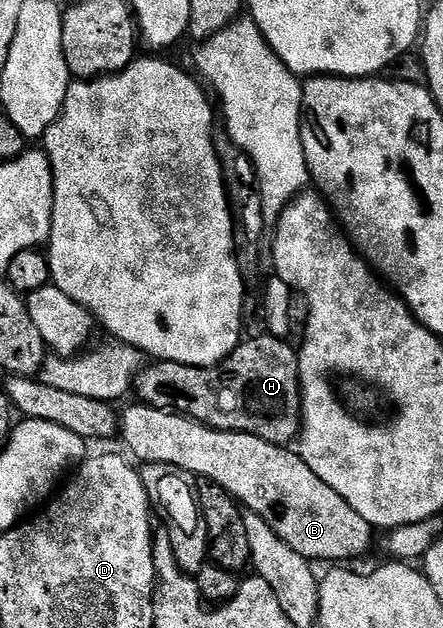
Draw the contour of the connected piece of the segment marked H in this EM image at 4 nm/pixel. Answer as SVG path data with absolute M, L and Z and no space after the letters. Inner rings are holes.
M269 334L262 336L254 336L243 339L236 350L232 350L232 354L227 360L220 364L214 365L213 368L197 368L196 366L184 366L180 362L168 362L160 360L150 362L143 367L142 371L134 378L132 392L141 403L149 404L151 408L165 408L171 412L177 412L179 416L189 416L190 419L208 425L209 428L215 428L221 432L239 432L240 434L252 434L256 438L260 438L264 442L272 442L283 446L290 446L297 441L302 430L302 383L298 381L298 354L295 345L289 339L274 337Z

